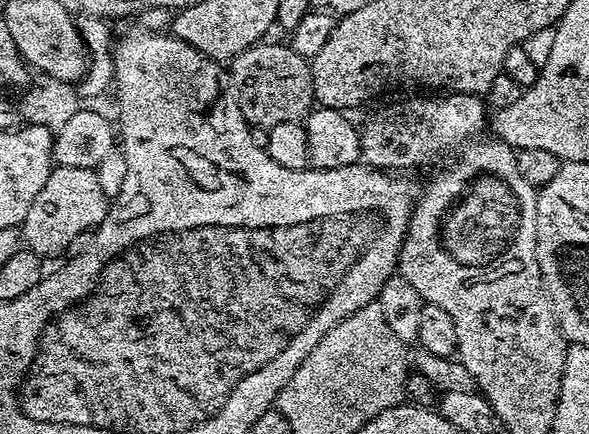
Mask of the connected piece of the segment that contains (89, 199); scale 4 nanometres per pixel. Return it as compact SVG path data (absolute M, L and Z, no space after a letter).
M56 165L42 191L38 191L38 199L30 203L30 211L24 216L22 235L27 248L40 254L41 258L63 254L63 249L75 237L82 236L87 229L92 231L99 227L109 208L110 198L102 191L97 170Z

